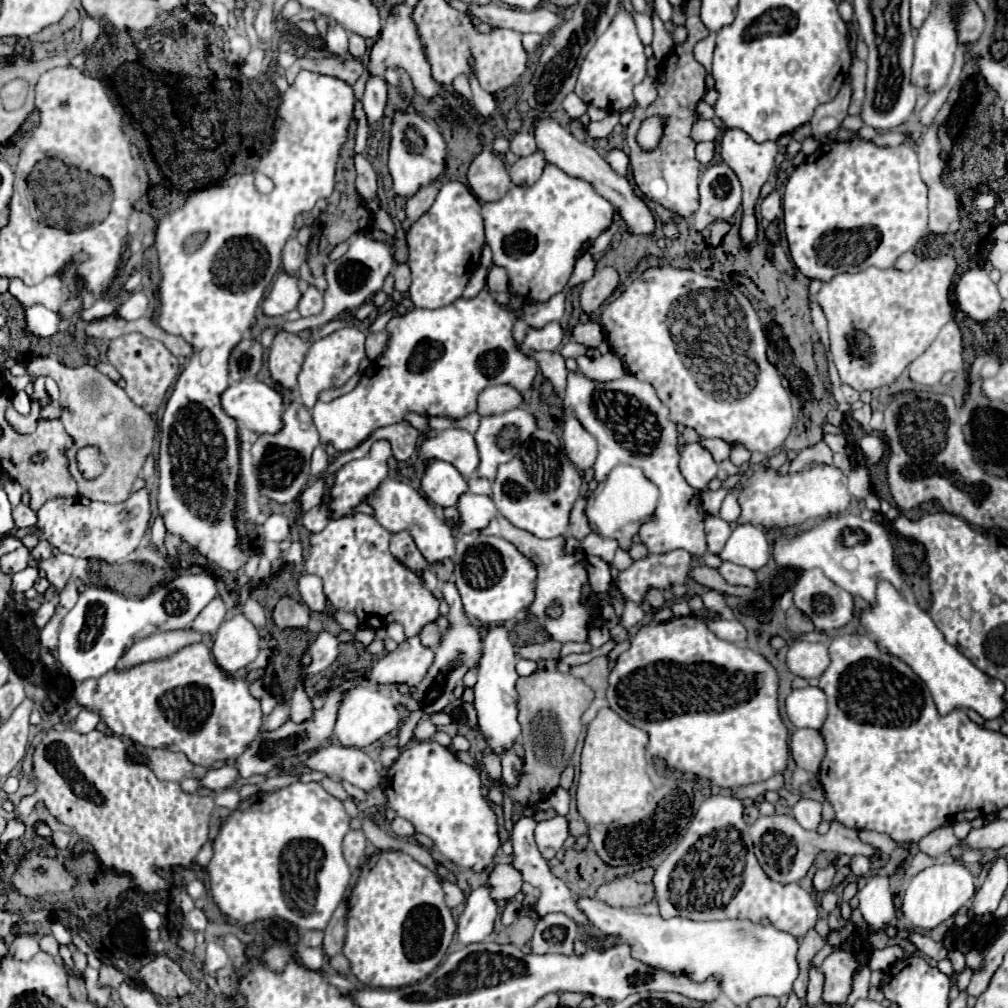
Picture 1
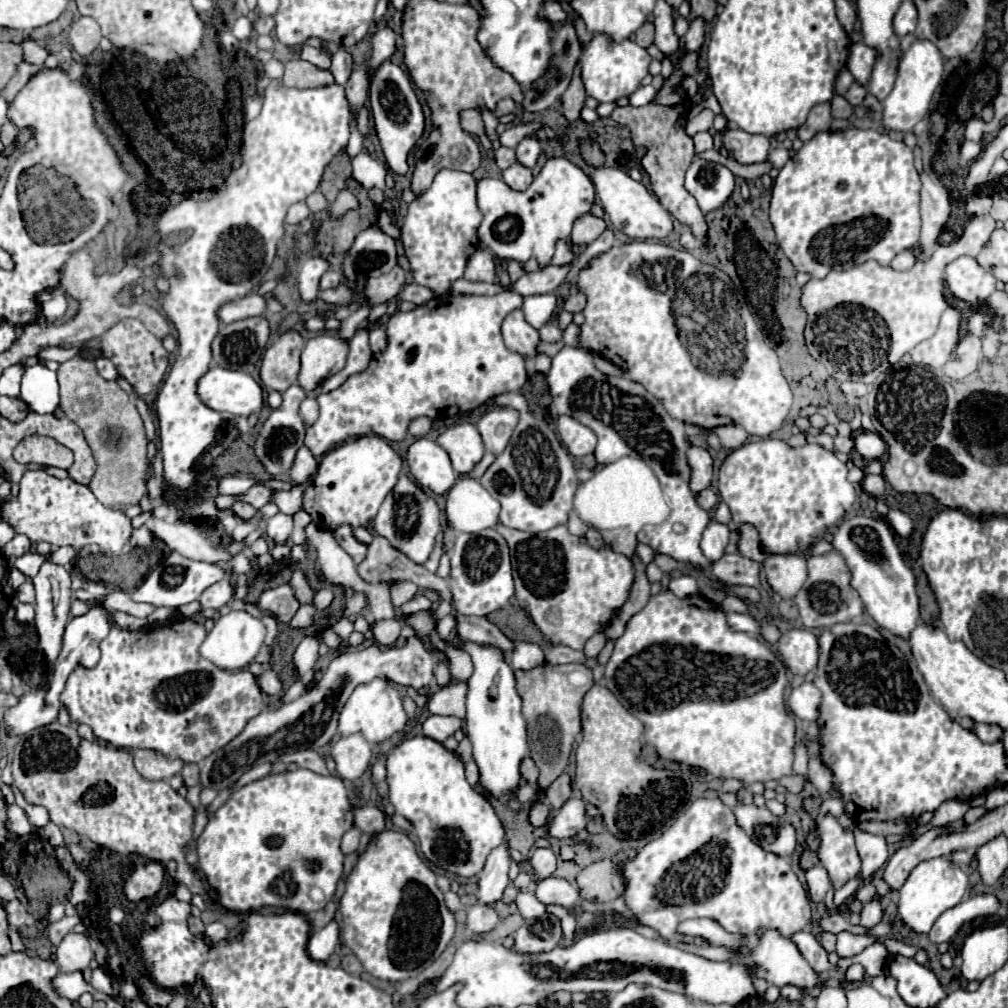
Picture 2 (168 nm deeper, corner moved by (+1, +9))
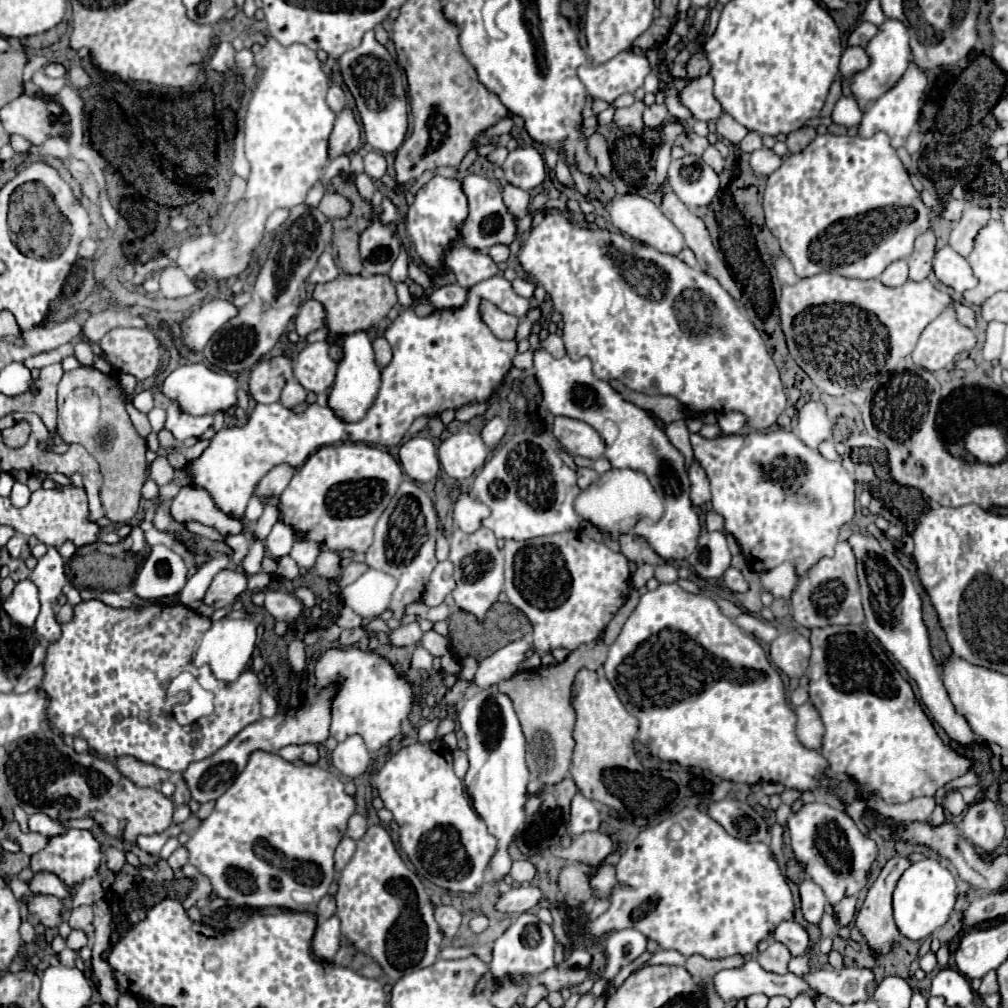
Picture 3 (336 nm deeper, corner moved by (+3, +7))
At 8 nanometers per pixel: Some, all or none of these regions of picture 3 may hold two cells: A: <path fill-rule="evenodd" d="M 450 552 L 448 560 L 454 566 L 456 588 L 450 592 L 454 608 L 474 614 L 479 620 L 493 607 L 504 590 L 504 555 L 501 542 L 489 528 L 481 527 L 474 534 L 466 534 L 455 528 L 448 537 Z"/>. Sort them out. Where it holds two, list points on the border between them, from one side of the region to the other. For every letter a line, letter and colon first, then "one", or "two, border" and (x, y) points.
A: one

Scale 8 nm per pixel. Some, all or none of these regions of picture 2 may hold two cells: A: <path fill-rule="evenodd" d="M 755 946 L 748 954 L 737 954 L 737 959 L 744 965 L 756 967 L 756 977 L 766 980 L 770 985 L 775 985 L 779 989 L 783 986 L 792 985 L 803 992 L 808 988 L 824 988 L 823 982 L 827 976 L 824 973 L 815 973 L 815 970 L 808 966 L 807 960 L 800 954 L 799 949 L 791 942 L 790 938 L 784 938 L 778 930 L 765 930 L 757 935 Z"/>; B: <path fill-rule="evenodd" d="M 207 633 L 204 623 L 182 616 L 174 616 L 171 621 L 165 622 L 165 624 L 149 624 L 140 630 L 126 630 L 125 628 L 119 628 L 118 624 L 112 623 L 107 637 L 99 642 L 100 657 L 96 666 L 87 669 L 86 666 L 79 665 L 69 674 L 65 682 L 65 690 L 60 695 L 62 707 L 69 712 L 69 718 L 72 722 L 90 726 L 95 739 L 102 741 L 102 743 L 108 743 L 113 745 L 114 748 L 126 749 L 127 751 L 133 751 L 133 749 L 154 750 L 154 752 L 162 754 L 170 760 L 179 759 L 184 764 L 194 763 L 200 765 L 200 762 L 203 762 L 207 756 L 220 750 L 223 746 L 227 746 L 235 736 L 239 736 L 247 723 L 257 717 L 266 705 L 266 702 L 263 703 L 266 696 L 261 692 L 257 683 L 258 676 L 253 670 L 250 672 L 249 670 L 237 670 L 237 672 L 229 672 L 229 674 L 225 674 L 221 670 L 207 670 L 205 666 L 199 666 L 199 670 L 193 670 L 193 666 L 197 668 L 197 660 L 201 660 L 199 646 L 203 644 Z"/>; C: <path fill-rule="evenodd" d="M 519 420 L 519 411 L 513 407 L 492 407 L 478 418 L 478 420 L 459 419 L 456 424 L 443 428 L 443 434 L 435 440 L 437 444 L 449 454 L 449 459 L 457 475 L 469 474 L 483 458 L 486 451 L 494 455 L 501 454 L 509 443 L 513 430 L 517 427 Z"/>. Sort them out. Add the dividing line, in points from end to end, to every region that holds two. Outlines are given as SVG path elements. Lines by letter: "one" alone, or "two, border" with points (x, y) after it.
A: one
B: one
C: two, border (475, 421), (476, 429), (486, 450)

